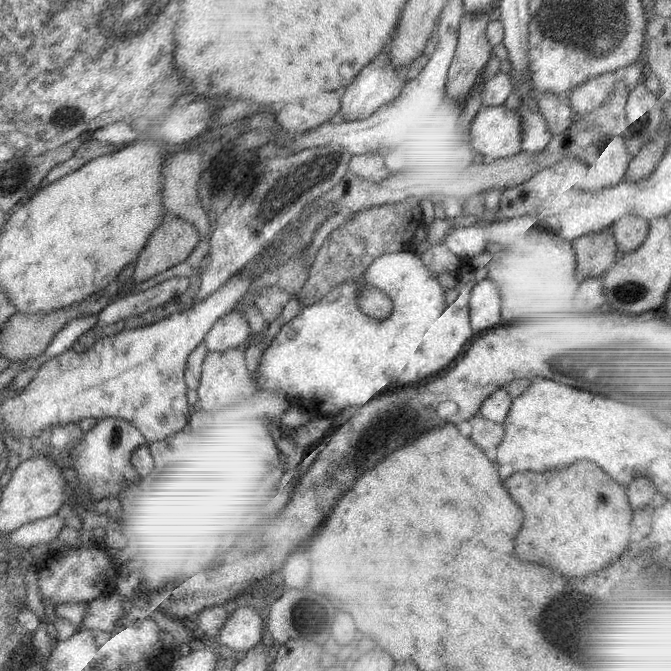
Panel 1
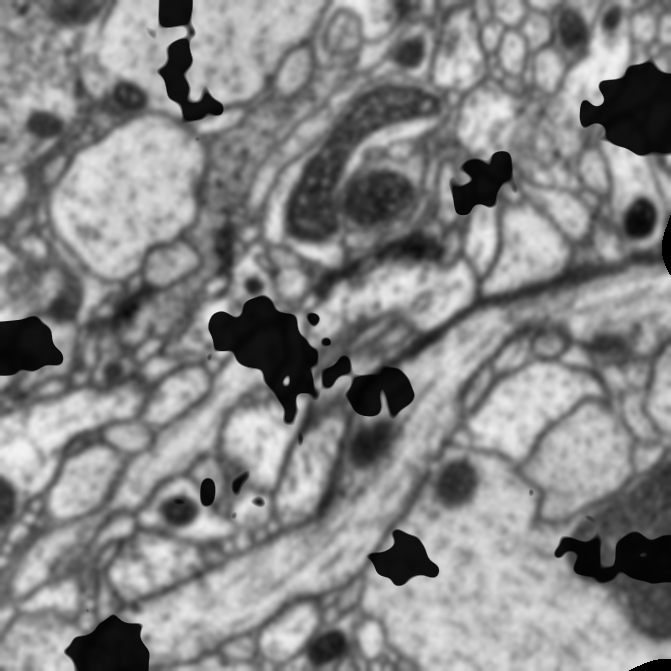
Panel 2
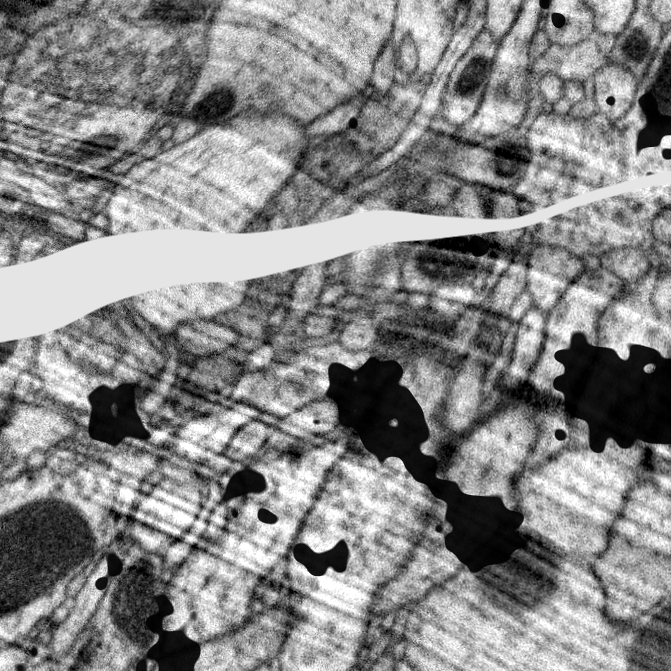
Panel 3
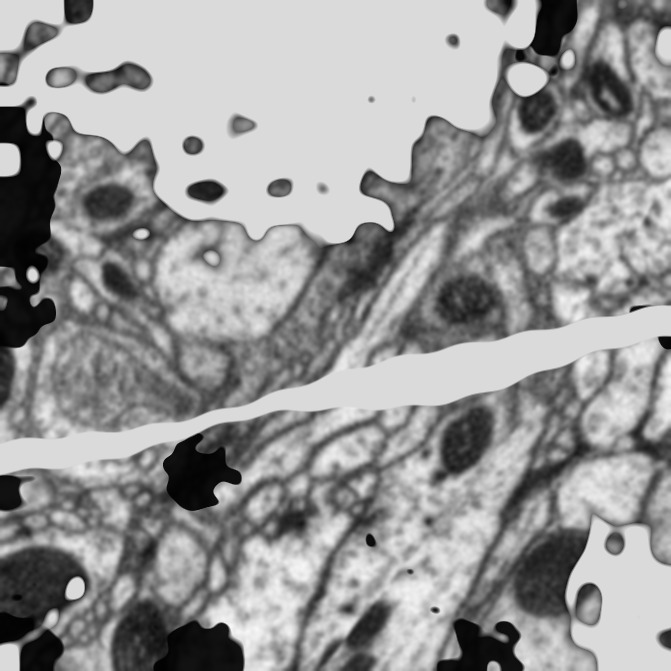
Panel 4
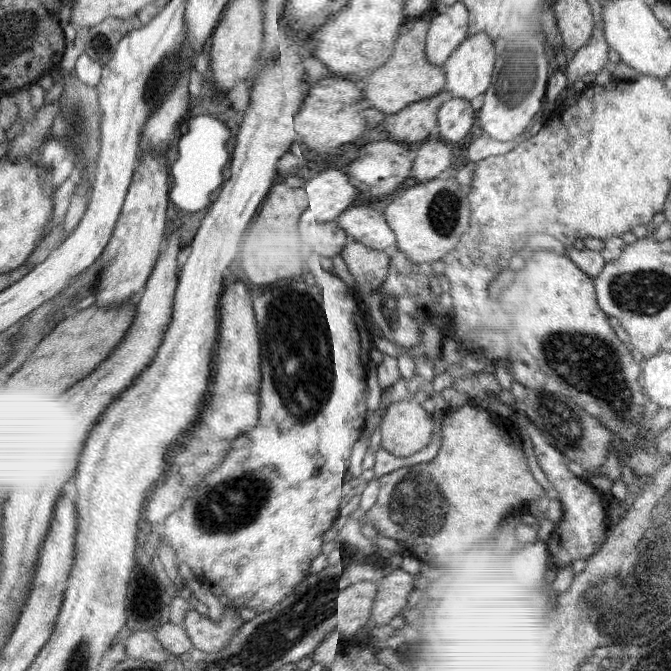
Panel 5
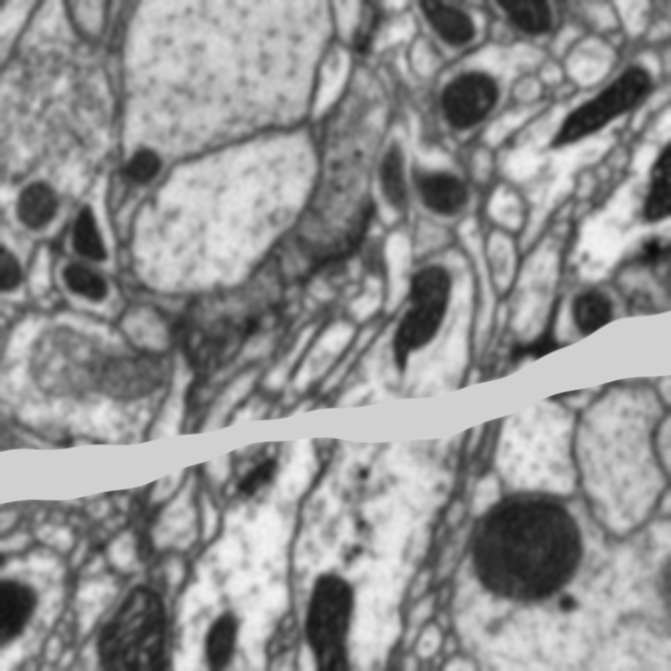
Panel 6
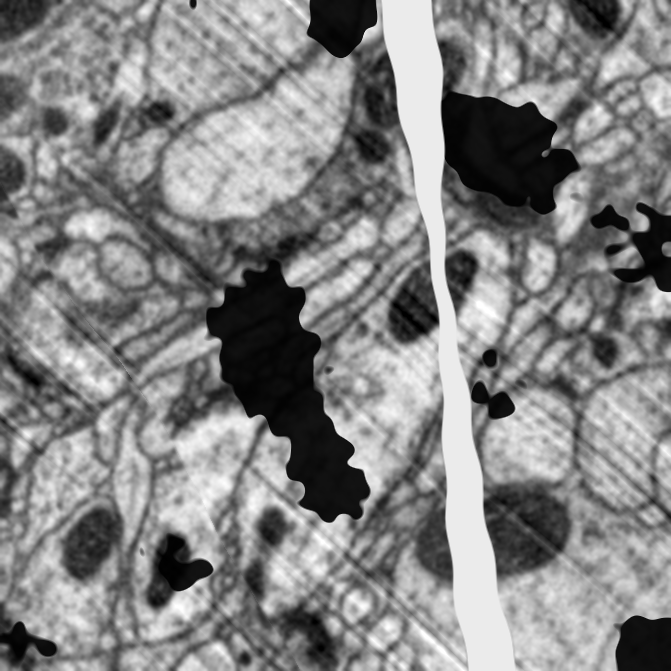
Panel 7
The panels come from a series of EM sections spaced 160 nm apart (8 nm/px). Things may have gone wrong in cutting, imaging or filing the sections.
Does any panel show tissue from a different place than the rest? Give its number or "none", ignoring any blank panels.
5

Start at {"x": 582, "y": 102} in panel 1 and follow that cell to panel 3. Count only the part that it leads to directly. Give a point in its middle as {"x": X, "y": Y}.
{"x": 581, "y": 61}

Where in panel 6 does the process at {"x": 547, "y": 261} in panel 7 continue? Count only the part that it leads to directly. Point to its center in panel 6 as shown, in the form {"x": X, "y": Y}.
{"x": 503, "y": 255}

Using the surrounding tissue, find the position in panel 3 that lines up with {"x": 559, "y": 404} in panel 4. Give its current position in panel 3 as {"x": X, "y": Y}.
{"x": 509, "y": 360}

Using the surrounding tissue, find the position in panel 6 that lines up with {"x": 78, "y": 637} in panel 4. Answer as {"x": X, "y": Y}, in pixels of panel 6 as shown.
{"x": 65, "y": 655}

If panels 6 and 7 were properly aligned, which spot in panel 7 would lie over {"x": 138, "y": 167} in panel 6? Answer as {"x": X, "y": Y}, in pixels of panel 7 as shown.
{"x": 160, "y": 104}

